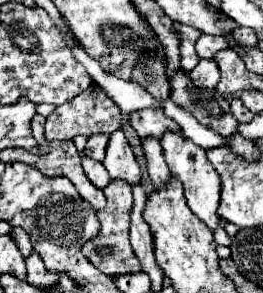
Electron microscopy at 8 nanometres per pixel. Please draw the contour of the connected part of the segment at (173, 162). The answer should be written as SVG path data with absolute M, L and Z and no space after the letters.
M165 131L161 137L161 145L163 145L163 155L165 161L171 169L171 175L175 175L177 179L181 179L181 183L185 185L185 199L189 209L211 229L215 231L219 227L219 215L217 215L217 207L219 207L219 199L221 199L221 177L219 173L215 173L213 165L207 161L205 151L195 145L193 141L189 141L187 137L181 137L173 131Z

